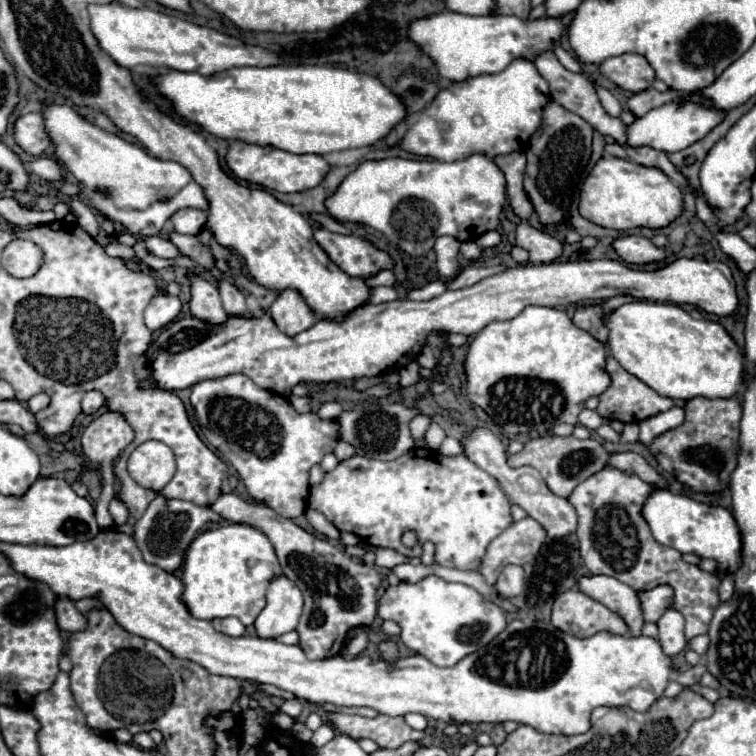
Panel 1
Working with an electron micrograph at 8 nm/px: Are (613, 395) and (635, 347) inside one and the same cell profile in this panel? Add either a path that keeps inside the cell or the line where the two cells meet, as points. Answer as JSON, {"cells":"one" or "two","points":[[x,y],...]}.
{"cells":"two","points":[[608,354],[613,356],[626,372],[642,380],[652,390],[677,401]]}

